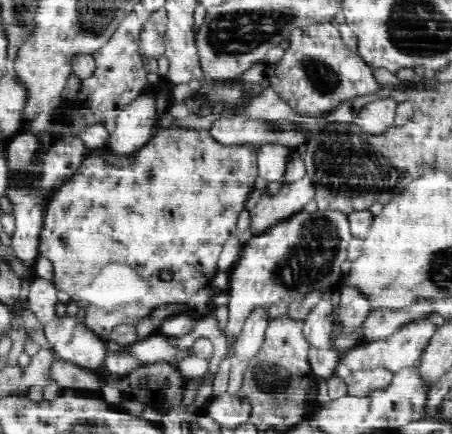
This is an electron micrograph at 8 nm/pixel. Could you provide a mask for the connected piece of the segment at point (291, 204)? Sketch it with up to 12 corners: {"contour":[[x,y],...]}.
{"contour":[[309,174],[284,182],[251,209],[253,235],[301,212],[314,197]]}

